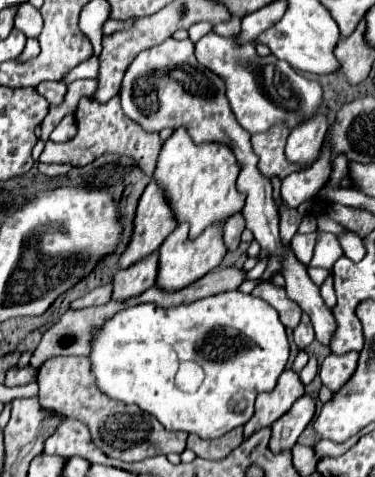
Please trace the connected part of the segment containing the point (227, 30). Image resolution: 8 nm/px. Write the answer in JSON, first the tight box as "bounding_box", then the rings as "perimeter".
{"bounding_box":[213,17,241,37],"perimeter":[[[231,17],[231,21],[215,25],[215,27],[213,27],[213,31],[215,31],[217,35],[225,35],[225,37],[235,37],[235,35],[239,33],[239,21],[241,21],[241,17]]]}

